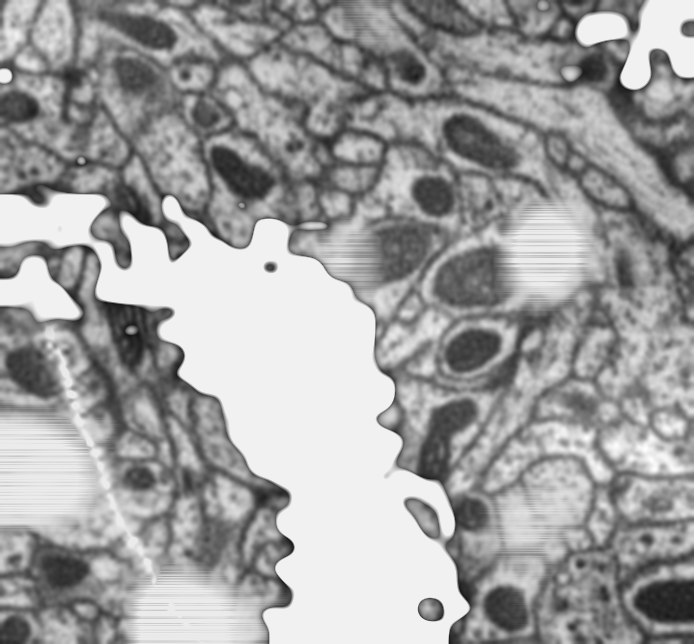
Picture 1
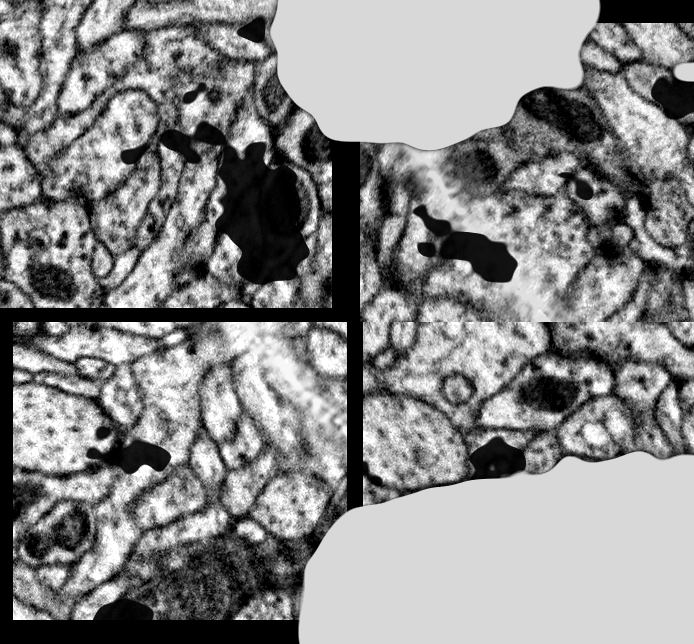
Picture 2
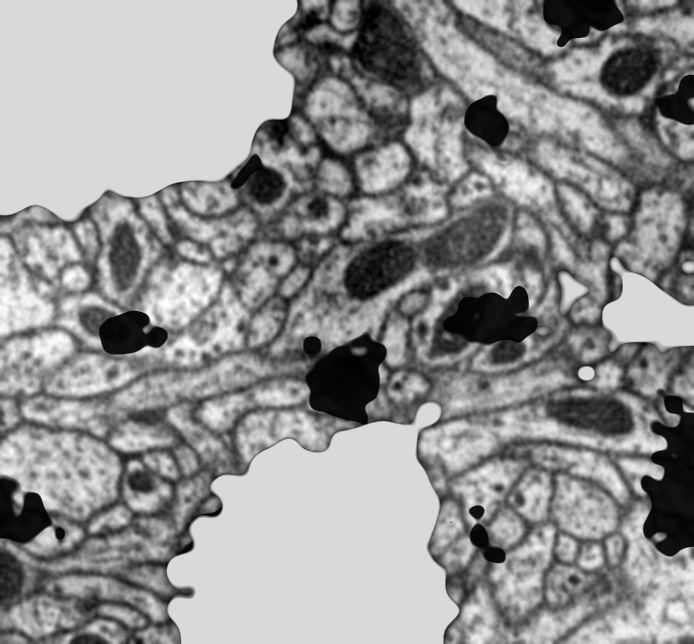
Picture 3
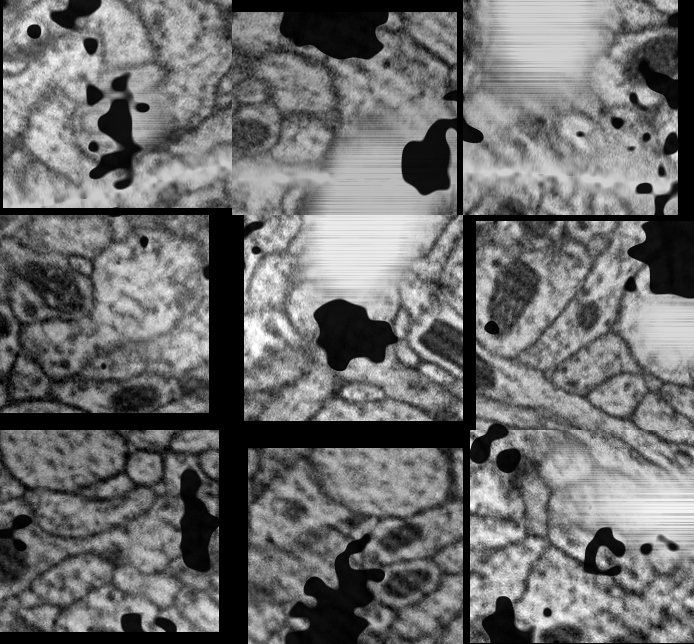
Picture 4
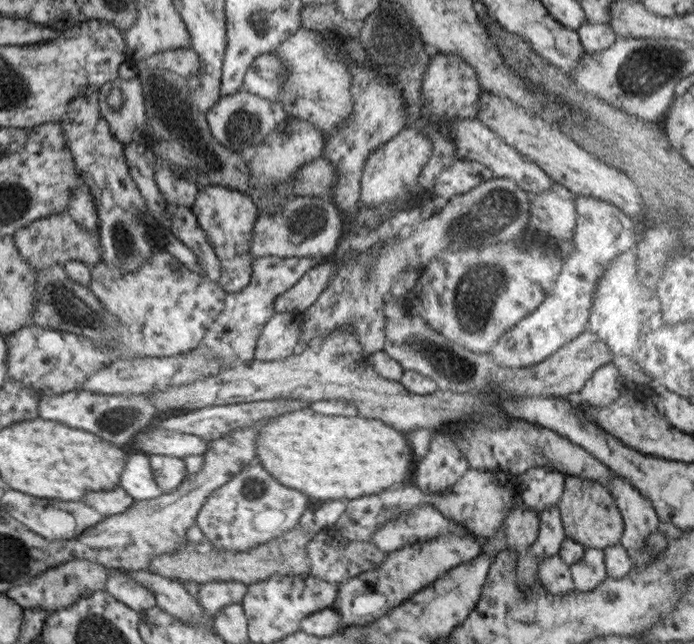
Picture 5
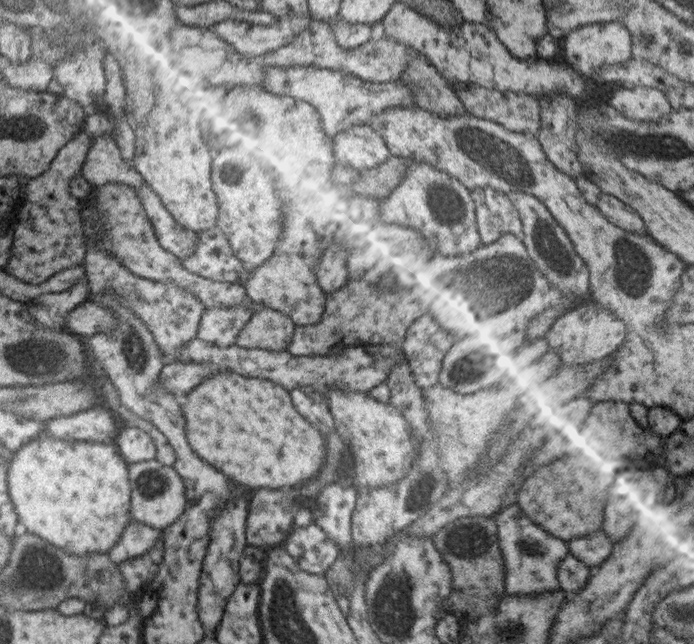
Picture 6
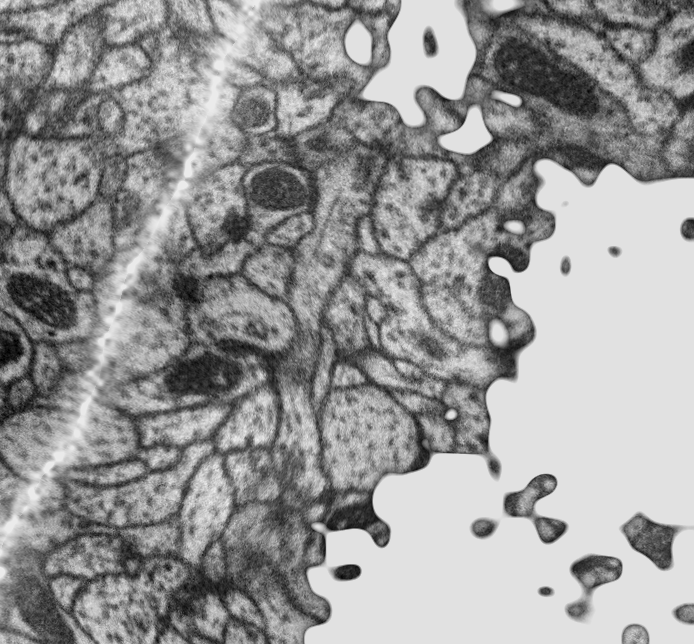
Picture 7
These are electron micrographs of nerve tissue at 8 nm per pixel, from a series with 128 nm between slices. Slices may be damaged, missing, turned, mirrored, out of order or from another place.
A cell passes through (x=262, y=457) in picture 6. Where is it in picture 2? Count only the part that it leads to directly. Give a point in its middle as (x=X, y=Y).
(x=32, y=424)

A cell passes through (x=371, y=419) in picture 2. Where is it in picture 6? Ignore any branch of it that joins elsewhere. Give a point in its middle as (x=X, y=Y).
(x=79, y=497)

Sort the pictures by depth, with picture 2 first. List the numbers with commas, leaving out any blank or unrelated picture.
2, 7, 4, 5, 3, 1, 6

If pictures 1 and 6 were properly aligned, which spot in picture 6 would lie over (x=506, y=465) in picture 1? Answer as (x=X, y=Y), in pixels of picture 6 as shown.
(x=512, y=483)

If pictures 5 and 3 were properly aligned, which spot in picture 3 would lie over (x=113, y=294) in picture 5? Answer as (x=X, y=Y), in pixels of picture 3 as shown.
(x=117, y=291)

